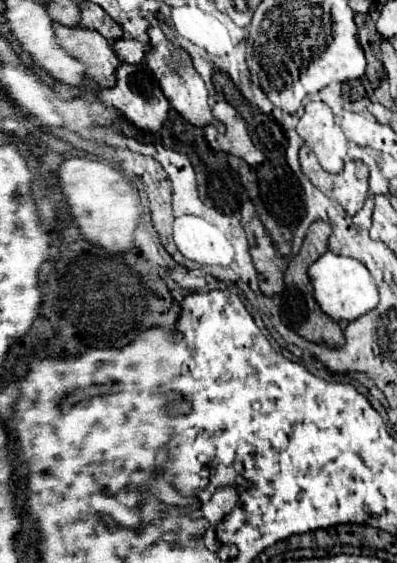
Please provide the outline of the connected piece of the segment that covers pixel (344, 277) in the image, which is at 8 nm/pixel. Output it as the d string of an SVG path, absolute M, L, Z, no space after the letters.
M326 251L310 269L308 269L314 297L320 309L330 315L336 323L350 323L370 313L378 305L378 287L370 275L370 271L352 257L342 257Z

